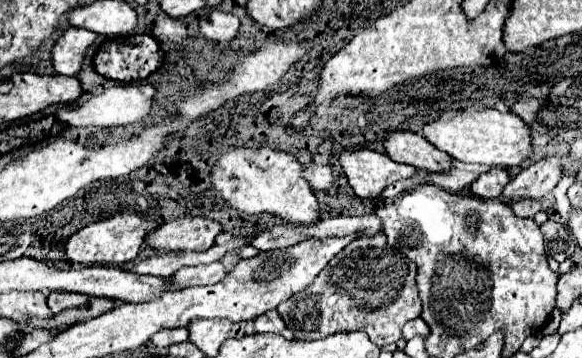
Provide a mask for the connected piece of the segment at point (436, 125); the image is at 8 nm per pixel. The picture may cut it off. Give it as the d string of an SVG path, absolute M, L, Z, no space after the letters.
M482 109L482 111L472 111L472 113L460 111L450 121L434 121L434 123L426 125L424 127L424 137L434 147L446 151L456 161L464 161L464 163L484 163L484 165L490 165L490 167L516 167L532 155L530 127L512 111L508 111L508 113L500 113L496 109Z

